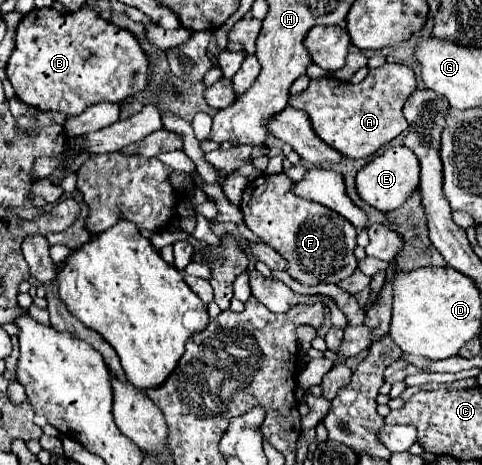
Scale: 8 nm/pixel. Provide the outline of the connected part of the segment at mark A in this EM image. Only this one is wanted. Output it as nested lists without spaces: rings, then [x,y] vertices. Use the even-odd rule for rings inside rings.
[[[383,64],[379,68],[369,68],[367,78],[359,84],[329,76],[315,78],[309,82],[305,92],[289,98],[289,106],[309,114],[313,132],[327,146],[345,158],[367,158],[407,130],[409,124],[403,116],[403,104],[407,102],[409,94],[415,92],[415,84],[417,80],[411,68],[401,64]]]

